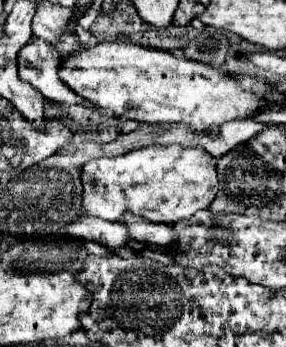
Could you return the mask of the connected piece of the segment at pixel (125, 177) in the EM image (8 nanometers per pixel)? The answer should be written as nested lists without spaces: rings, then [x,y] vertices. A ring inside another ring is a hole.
[[[145,146],[121,156],[103,156],[97,160],[89,160],[83,170],[81,178],[85,184],[83,192],[83,210],[81,216],[97,216],[109,222],[119,222],[125,210],[151,220],[151,222],[179,222],[191,218],[197,210],[209,208],[217,194],[219,174],[215,170],[215,156],[211,156],[205,148],[185,148],[185,146]],[[97,182],[97,188],[91,186]]]

